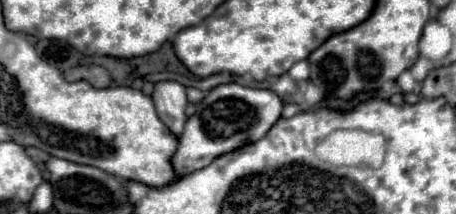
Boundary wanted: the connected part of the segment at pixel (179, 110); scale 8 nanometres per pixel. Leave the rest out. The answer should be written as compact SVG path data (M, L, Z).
M161 81L155 85L151 97L153 97L159 119L171 129L175 137L181 137L183 125L187 121L185 87L175 81Z

